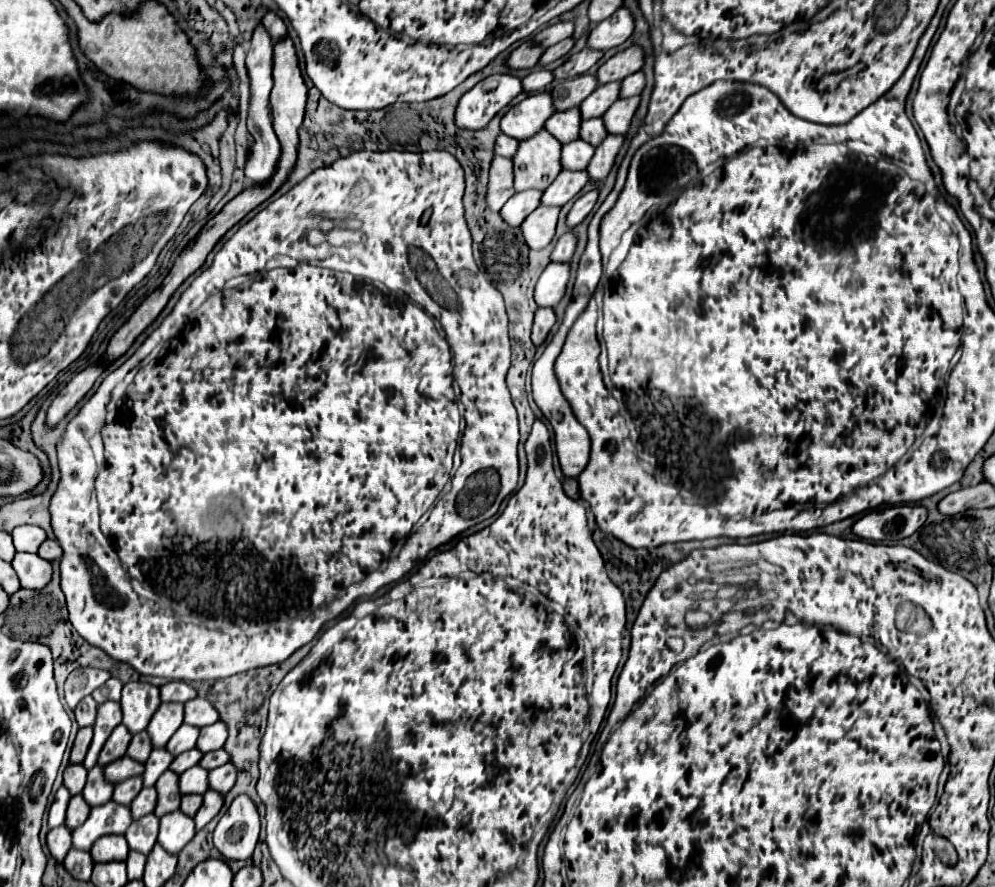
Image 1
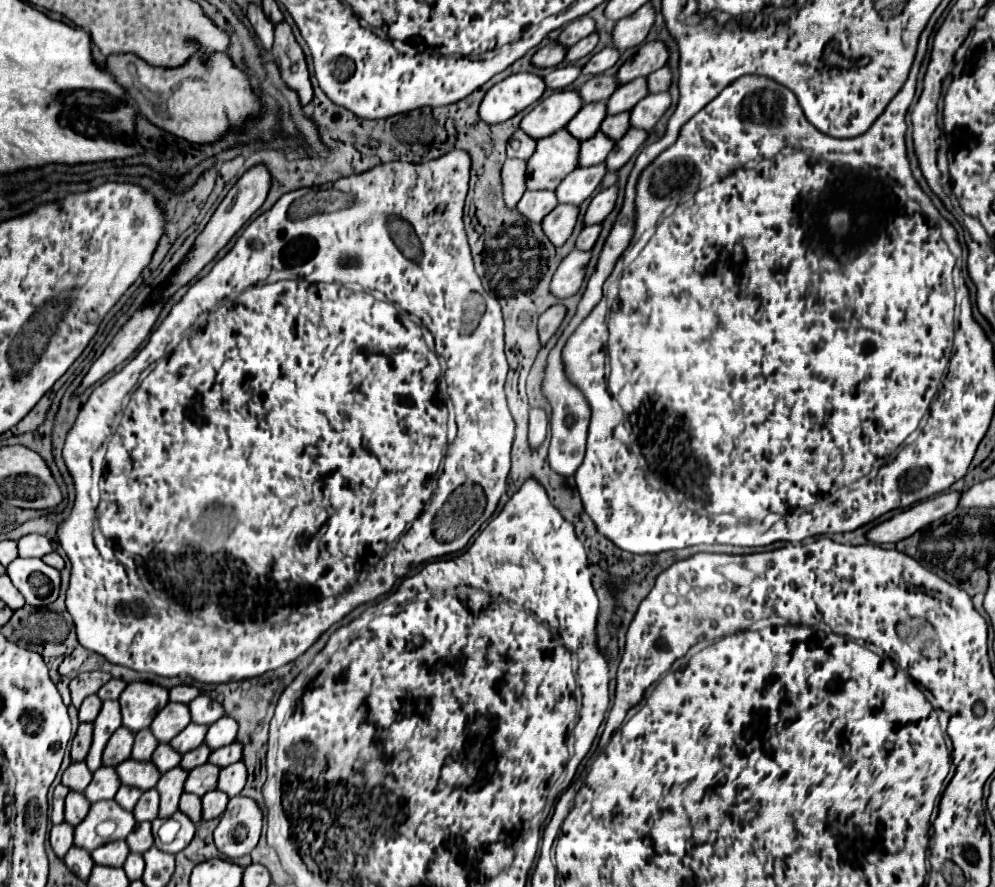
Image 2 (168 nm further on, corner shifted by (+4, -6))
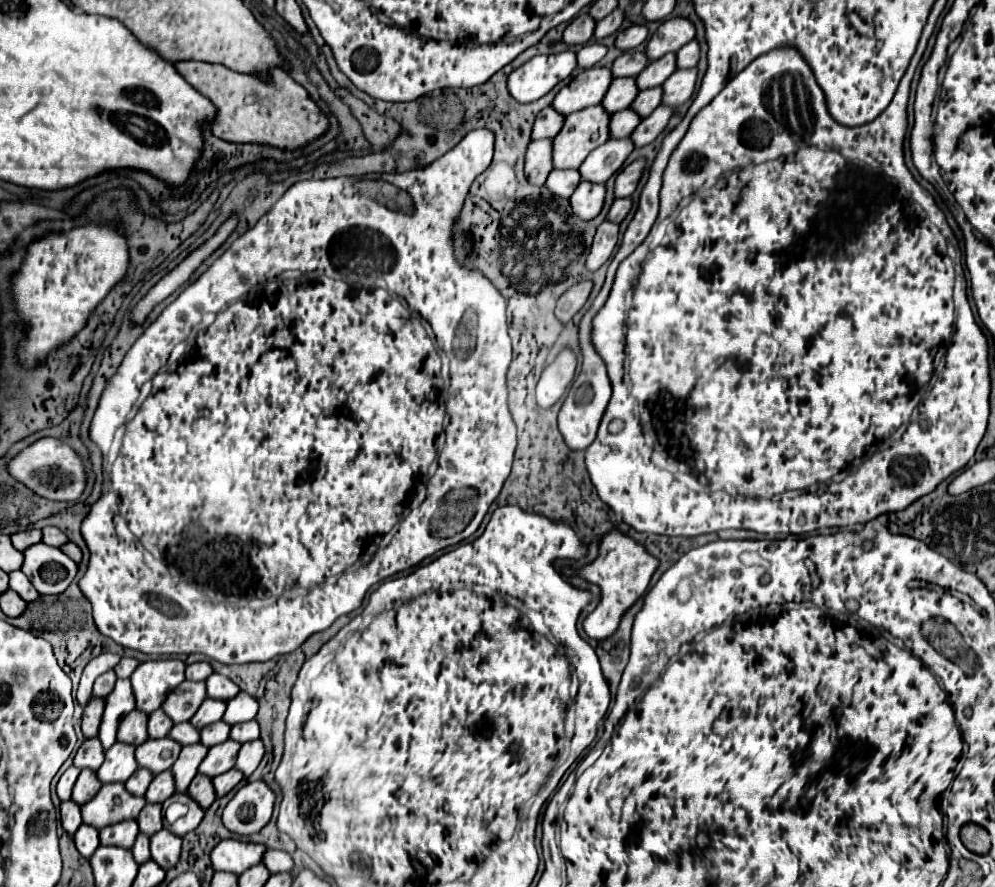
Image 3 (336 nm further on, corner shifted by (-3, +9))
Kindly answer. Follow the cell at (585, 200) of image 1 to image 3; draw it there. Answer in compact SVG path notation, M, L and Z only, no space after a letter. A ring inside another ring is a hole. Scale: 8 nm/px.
M637 159L617 175L615 197L629 197L637 189L637 183L639 183L643 171L645 171L645 165L647 165L645 159Z

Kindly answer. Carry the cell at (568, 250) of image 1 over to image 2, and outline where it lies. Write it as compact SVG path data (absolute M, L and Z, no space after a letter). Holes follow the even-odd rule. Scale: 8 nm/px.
M600 224L584 226L584 230L582 230L582 232L580 232L580 236L576 238L576 248L578 248L578 250L582 250L582 252L588 252L588 250L594 246L594 242L596 242L598 234L600 234Z

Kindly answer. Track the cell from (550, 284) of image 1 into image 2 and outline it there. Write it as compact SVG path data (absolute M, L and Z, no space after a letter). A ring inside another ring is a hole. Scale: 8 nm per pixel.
M580 250L570 252L556 268L556 276L552 276L550 280L550 294L556 296L558 300L576 294L582 284L584 268L588 260L590 260L590 252L580 252Z

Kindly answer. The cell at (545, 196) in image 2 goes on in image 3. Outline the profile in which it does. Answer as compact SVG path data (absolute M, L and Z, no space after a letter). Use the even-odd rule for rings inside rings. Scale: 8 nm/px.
M555 169L549 173L545 187L561 197L571 197L571 193L581 183L581 173L577 169Z

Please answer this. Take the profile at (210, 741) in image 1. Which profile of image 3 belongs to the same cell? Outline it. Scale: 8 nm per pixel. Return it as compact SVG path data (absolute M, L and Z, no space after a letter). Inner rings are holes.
M241 691L231 701L227 701L227 711L223 715L223 721L229 725L251 721L251 719L255 719L257 711L259 711L259 703L255 701L255 697Z

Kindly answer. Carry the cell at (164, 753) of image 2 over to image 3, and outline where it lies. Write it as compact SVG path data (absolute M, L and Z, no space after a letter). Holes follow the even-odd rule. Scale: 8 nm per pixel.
M185 721L185 723L173 725L169 737L175 739L175 741L179 741L181 745L191 745L191 743L199 741L199 731L193 725L189 725L189 721Z

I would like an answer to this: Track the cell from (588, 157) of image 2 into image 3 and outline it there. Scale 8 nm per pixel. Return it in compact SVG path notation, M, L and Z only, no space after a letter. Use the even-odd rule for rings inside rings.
M631 107L629 109L623 109L619 113L613 113L611 115L611 137L613 139L621 139L621 137L629 137L635 127L641 123L641 117L637 111L633 111Z

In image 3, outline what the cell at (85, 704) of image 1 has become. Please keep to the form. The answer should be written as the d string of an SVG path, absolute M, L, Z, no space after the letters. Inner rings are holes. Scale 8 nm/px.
M103 673L103 677L99 677L99 681L95 681L95 687L93 687L93 695L97 697L107 697L111 691L113 691L113 685L115 685L115 673Z

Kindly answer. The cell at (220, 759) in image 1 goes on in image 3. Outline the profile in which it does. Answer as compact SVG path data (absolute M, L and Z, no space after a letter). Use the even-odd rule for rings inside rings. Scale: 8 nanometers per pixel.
M255 719L239 723L231 729L231 739L239 741L239 743L247 743L247 741L255 741L259 739L259 723Z

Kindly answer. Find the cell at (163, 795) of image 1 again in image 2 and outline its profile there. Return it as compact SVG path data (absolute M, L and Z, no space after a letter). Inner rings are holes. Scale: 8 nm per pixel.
M180 766L172 768L170 772L162 774L162 778L156 784L156 790L160 794L160 818L170 818L174 812L178 812L178 800L182 796L182 786L188 772L184 772Z

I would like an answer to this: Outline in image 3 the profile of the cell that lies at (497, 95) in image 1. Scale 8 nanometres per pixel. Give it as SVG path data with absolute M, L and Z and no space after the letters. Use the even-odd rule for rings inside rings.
M563 51L537 55L509 75L509 93L519 103L531 103L547 95L559 81L569 77L577 67L577 53Z

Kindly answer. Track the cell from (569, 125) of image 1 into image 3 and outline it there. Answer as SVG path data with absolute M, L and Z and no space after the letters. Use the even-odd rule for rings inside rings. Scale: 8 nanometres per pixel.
M619 77L619 79L613 79L613 83L603 99L603 105L609 113L615 113L615 111L631 107L631 101L635 101L637 95L639 95L639 89L637 89L635 79L633 77Z

